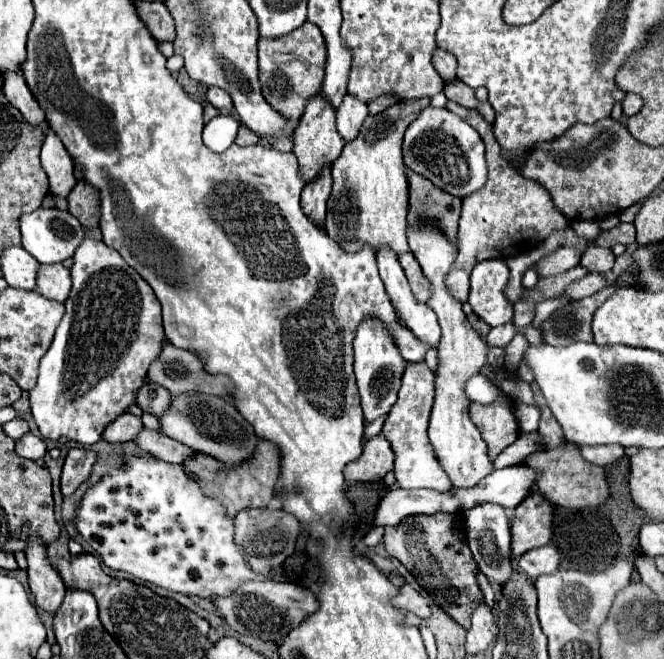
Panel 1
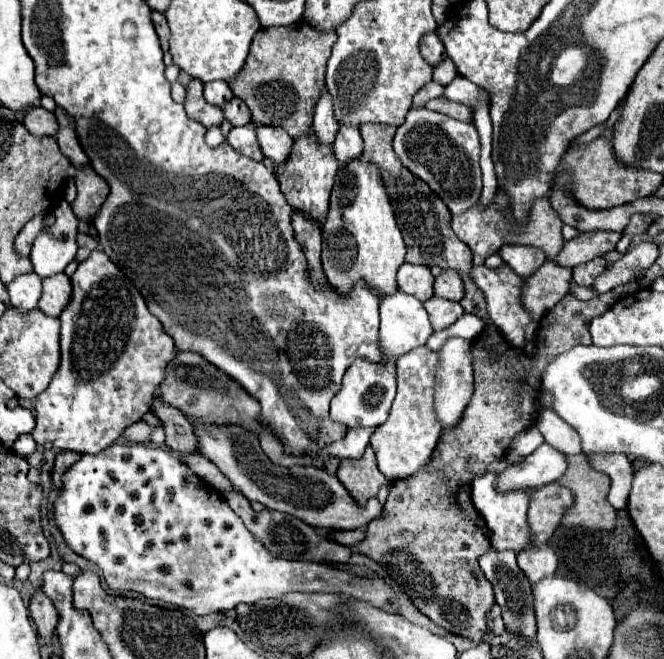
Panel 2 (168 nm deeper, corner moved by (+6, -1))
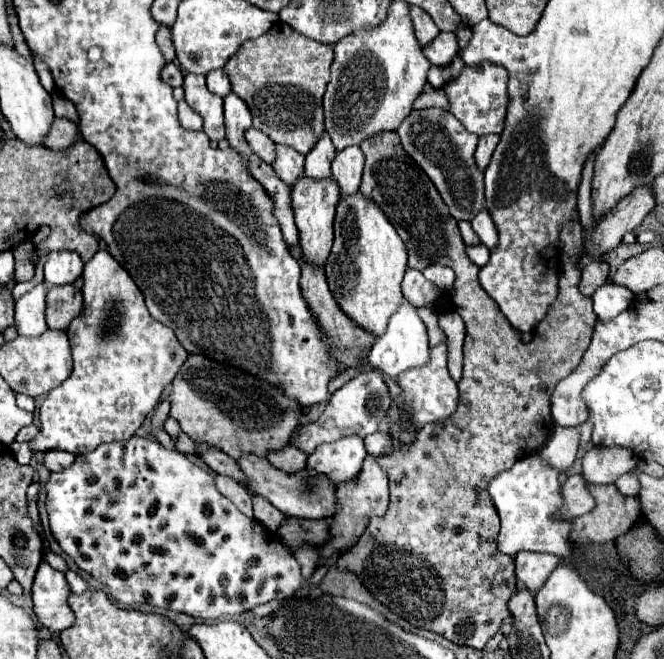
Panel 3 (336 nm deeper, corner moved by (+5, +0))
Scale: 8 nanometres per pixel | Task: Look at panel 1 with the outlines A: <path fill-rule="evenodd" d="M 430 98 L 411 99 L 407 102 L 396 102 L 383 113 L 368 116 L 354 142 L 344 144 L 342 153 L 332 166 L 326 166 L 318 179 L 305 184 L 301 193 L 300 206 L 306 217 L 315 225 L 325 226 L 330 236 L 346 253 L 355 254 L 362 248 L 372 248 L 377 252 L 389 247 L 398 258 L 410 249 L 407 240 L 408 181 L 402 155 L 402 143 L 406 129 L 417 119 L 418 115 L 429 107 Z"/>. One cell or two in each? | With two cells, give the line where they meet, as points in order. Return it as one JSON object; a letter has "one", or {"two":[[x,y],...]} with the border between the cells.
{"A":{"two":[[331,166],[332,184],[326,201],[325,225]]}}

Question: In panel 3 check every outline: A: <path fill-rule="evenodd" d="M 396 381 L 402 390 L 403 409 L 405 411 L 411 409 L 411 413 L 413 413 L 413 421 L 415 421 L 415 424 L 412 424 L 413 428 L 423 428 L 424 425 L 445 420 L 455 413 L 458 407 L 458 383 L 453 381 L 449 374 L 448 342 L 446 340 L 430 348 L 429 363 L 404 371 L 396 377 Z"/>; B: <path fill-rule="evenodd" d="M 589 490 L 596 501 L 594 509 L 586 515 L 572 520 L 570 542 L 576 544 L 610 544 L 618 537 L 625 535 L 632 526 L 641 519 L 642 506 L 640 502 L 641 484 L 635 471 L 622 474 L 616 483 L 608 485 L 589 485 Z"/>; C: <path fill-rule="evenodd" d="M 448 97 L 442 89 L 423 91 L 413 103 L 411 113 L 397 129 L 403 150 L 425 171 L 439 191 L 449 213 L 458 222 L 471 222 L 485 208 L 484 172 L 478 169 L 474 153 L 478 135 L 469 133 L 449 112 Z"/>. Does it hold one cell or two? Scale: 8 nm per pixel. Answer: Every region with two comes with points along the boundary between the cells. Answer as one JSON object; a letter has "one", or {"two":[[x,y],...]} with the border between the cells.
{"A":"one","B":{"two":[[614,483],[623,495],[637,496]]},"C":{"two":[[412,110],[427,107],[445,108],[447,110]]}}

